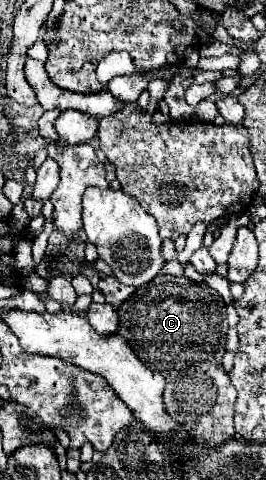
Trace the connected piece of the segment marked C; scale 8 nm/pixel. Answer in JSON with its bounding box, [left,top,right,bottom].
[118,275,236,445]

